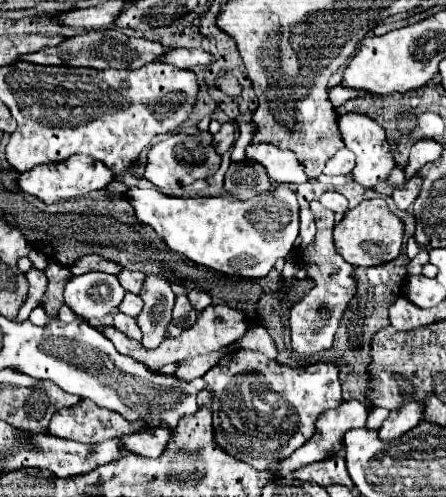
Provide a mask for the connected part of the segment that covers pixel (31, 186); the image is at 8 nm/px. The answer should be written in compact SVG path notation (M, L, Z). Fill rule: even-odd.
M70 156L58 164L42 164L38 168L32 168L30 172L18 174L16 178L20 192L28 196L36 196L44 204L56 204L62 200L80 198L92 190L106 188L110 180L112 180L112 172L100 160L94 160L92 156Z

